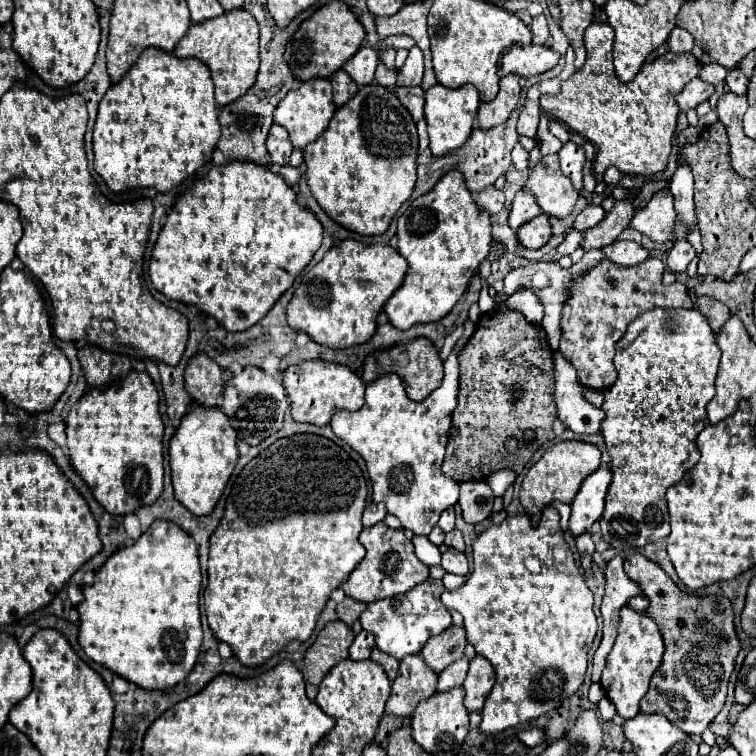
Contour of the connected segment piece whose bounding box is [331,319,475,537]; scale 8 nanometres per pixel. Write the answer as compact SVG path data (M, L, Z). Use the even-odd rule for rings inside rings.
M467 319L463 323L463 335L445 359L443 383L421 403L411 401L405 393L401 379L395 373L381 375L379 379L367 383L365 405L357 411L339 411L333 415L331 429L339 439L353 447L367 463L373 501L385 503L387 513L393 513L403 529L413 535L429 535L437 525L443 509L451 507L459 499L459 483L441 473L441 463L445 457L447 431L451 427L451 413L457 405L459 387L459 353L467 345L475 323Z

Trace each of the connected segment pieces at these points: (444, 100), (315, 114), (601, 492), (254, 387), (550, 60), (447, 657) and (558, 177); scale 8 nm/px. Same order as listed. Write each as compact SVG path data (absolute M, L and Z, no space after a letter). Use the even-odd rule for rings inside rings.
M433 85L431 89L425 91L425 121L427 121L427 131L429 131L429 149L435 157L447 155L455 149L459 149L469 133L473 131L473 123L475 123L475 115L479 109L479 91L473 85L463 85L459 89L449 89L443 85Z
M315 77L311 81L299 83L297 89L291 89L287 93L287 97L275 109L275 123L289 131L289 137L291 137L291 143L293 143L295 149L303 149L307 143L315 141L327 129L329 119L333 117L335 109L337 107L335 107L333 97L331 97L331 83L329 83L329 79Z
M601 467L591 473L579 487L577 497L571 503L571 519L569 533L579 537L591 529L591 525L603 515L605 509L605 493L611 483L609 467Z
M243 367L239 375L233 375L223 387L223 405L221 409L227 413L233 429L237 431L239 439L249 445L259 445L269 435L277 433L283 423L283 415L287 411L287 395L279 381L267 375L261 367Z
M539 45L511 47L501 57L499 77L505 77L509 73L519 77L533 77L553 69L557 61L559 61L559 53L549 47L539 47Z
M451 625L447 631L431 637L421 649L421 657L435 671L441 673L447 665L463 659L463 649L467 645L465 629Z
M557 155L543 157L541 165L531 171L527 179L527 189L537 199L541 211L547 217L557 219L565 219L579 199L579 193L573 183L561 173L557 165Z

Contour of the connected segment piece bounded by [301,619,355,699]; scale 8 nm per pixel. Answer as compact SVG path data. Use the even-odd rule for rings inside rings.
M339 619L327 623L319 631L315 643L307 649L303 657L305 665L301 669L307 683L309 699L315 699L319 683L327 675L327 671L333 665L337 665L341 659L349 657L349 645L353 643L353 639L355 639L355 633L351 631L351 627Z

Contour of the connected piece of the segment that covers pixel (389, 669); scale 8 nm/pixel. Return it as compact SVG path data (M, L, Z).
M373 649L373 651L371 651L371 661L379 663L379 665L385 669L385 673L387 673L387 677L389 677L391 681L395 679L395 675L397 675L397 671L399 671L399 661L397 661L397 659L381 653L379 649Z

